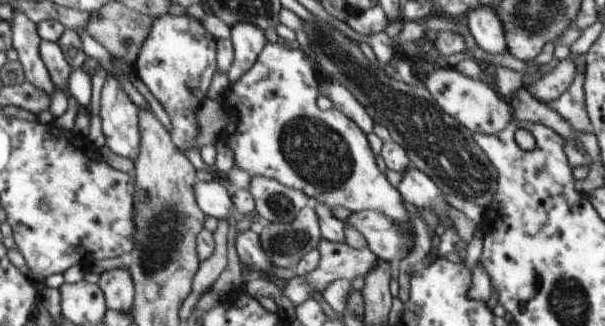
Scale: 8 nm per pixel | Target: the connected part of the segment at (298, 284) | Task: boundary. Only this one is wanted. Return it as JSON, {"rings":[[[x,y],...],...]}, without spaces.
{"rings":[[[321,238],[317,248],[320,251],[318,266],[303,275],[296,274],[294,278],[287,280],[288,282],[286,282],[286,286],[284,286],[284,296],[286,296],[295,307],[306,302],[310,297],[316,298],[321,302],[323,290],[336,279],[348,279],[352,281],[358,277],[366,278],[368,272],[376,268],[376,260],[380,260],[368,246],[363,249],[353,249],[345,242],[333,242],[326,240],[326,238]]]}

